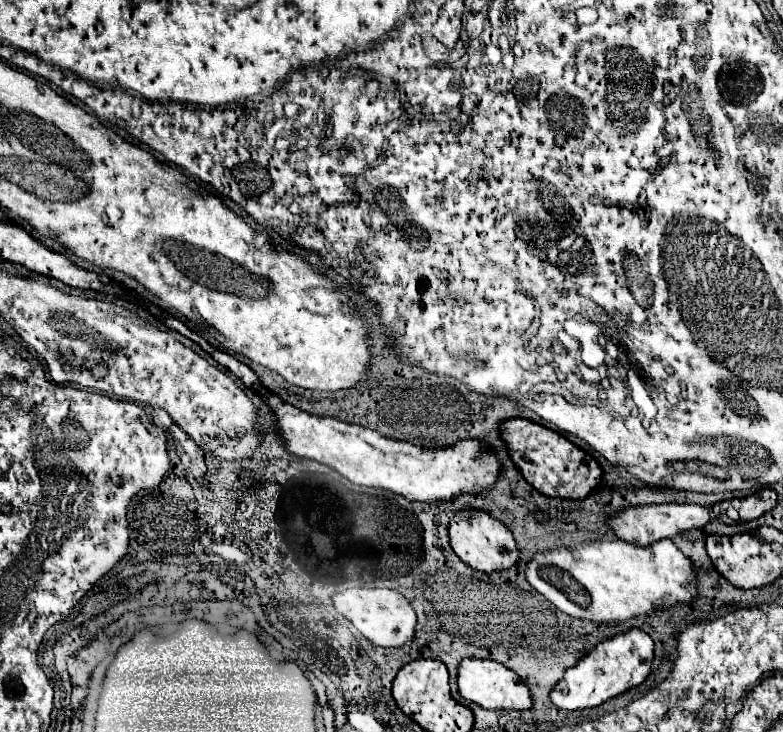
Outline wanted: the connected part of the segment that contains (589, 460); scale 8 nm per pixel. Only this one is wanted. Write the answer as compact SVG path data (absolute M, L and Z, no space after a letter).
M512 418L504 420L498 426L498 432L508 448L510 460L516 468L520 468L524 480L546 496L570 500L586 498L602 480L602 468L590 454L542 424L530 422L526 418Z

